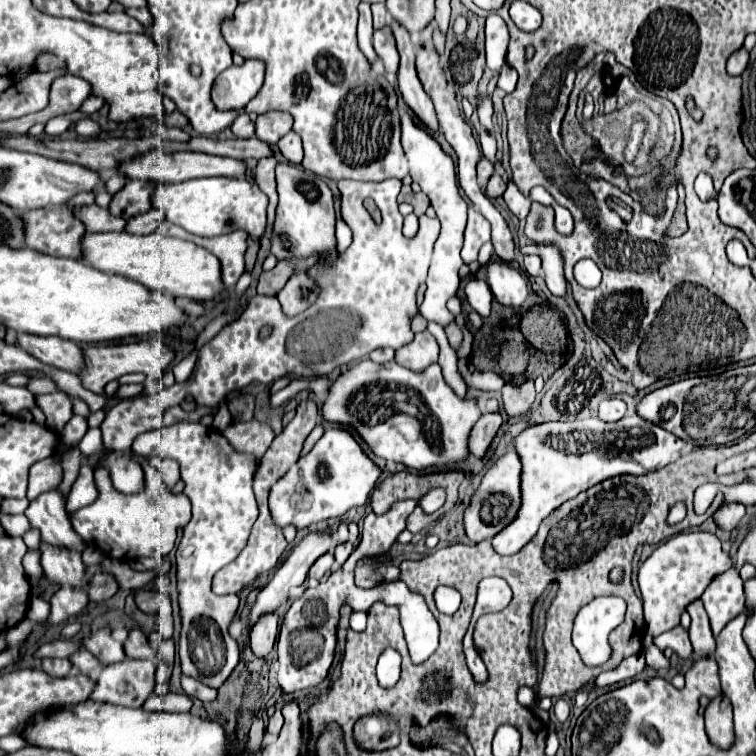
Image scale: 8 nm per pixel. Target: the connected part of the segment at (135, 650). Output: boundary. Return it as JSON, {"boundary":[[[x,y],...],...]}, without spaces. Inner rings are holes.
{"boundary":[[[132,627],[130,633],[128,633],[128,639],[124,643],[124,651],[128,657],[132,659],[148,659],[148,657],[154,657],[154,651],[150,647],[150,641],[148,637],[142,633],[142,629],[138,627]]]}

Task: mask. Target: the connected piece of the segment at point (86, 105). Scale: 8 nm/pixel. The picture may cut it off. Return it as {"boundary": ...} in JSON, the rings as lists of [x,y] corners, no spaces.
{"boundary":[[[90,95],[84,103],[82,103],[82,107],[80,107],[80,111],[84,111],[84,113],[94,113],[94,111],[98,111],[98,109],[102,109],[102,105],[104,105],[104,99],[102,97],[94,97],[94,95]]]}

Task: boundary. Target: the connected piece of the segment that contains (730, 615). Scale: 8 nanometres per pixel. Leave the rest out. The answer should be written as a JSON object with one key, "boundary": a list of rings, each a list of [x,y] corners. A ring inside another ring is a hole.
{"boundary":[[[728,569],[726,573],[718,575],[704,591],[702,601],[710,617],[712,633],[714,637],[718,637],[726,623],[744,611],[744,591],[738,571]]]}

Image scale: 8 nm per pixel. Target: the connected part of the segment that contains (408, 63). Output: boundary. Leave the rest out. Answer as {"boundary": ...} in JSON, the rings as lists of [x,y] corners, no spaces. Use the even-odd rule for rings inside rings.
{"boundary":[[[392,23],[392,31],[394,31],[398,53],[400,53],[398,89],[402,93],[402,99],[430,131],[438,131],[438,121],[436,121],[436,113],[432,107],[432,99],[424,93],[422,83],[416,77],[416,69],[414,69],[416,53],[410,41],[410,33],[404,31],[404,27],[400,27],[398,23]]]}

